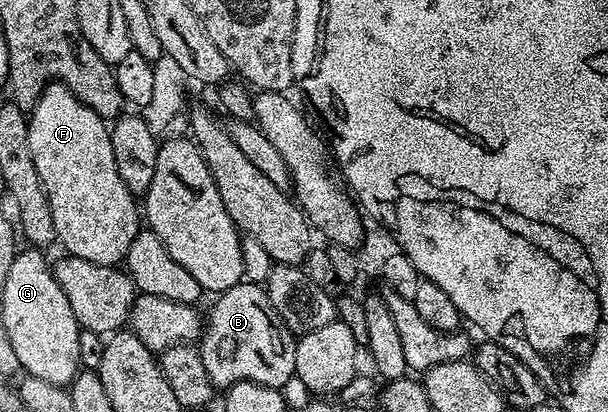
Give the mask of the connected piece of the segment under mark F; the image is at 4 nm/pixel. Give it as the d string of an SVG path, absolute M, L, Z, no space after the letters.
M52 82L40 94L35 109L29 114L27 125L29 151L33 153L33 166L37 166L41 186L53 210L53 226L58 243L63 243L67 247L64 249L77 258L86 258L101 266L122 265L133 238L137 238L141 231L141 208L125 182L121 182L121 174L117 174L108 121L85 106L64 84Z

